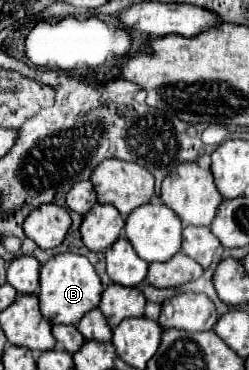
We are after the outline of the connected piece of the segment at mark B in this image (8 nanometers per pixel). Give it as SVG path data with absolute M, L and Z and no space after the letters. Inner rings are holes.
M57 254L41 268L41 286L39 286L39 308L41 314L51 324L77 324L87 312L95 310L101 300L101 280L85 256L79 254Z

